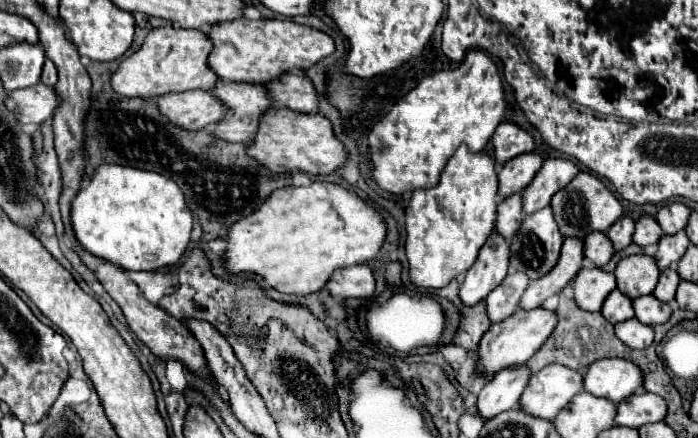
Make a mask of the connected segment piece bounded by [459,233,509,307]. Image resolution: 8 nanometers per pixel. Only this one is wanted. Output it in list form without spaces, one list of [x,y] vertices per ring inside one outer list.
[[[491,233],[483,249],[479,251],[479,257],[475,265],[465,273],[465,279],[459,289],[459,297],[463,305],[473,307],[479,301],[483,301],[499,283],[503,283],[507,275],[507,265],[509,265],[509,247],[507,241]]]

